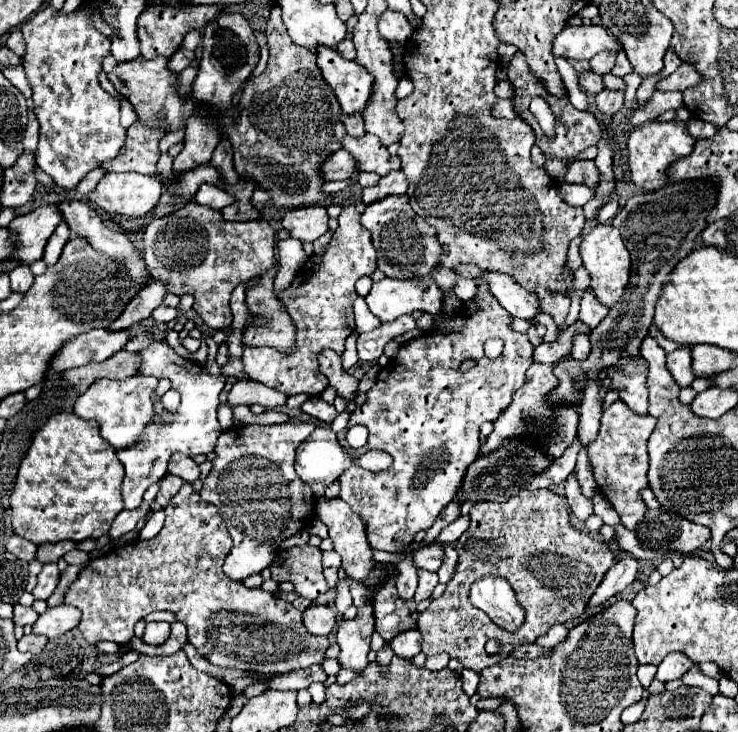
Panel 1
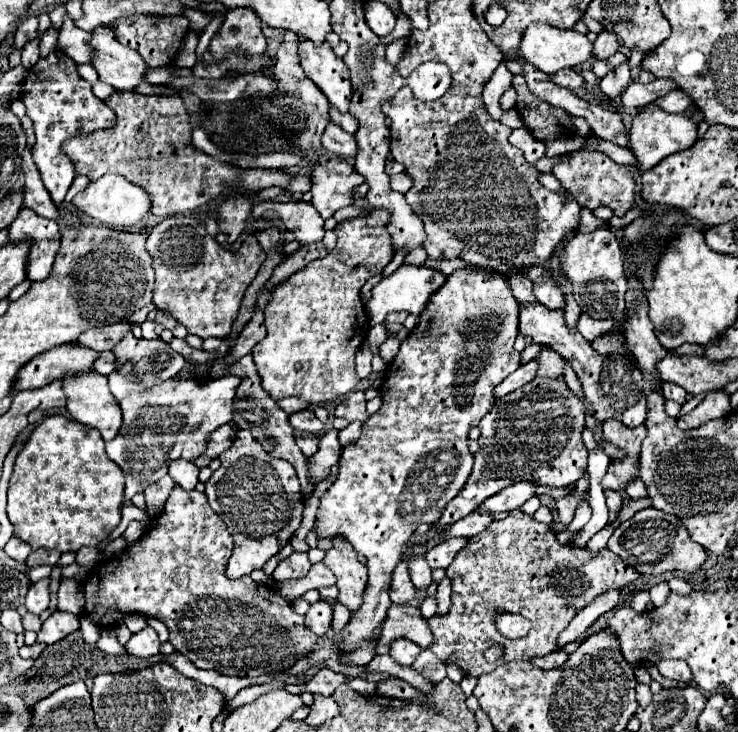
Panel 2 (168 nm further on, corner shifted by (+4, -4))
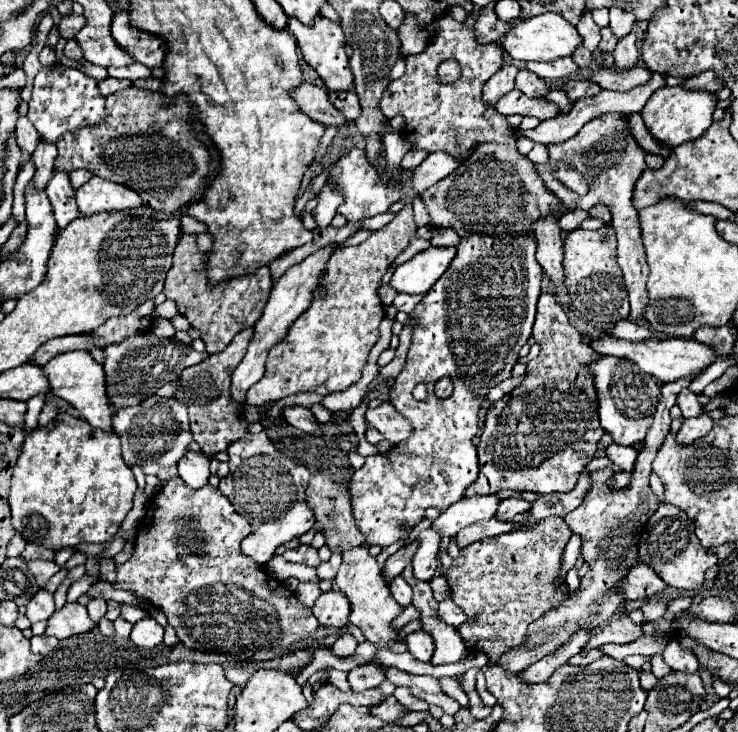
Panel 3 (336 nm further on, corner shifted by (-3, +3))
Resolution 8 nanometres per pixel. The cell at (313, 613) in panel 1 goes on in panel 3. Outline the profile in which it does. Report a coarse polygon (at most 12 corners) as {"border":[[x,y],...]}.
{"border":[[322,593],[312,613],[326,627],[344,627],[350,603],[344,593]]}

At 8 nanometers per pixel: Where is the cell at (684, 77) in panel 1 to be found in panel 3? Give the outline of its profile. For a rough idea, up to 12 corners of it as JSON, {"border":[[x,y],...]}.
{"border":[[646,67],[600,69],[592,81],[602,89],[630,91],[648,83]]}

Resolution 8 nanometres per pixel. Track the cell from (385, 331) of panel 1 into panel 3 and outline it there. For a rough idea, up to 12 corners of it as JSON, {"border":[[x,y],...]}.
{"border":[[398,295],[392,305],[398,311],[410,314],[422,297]]}

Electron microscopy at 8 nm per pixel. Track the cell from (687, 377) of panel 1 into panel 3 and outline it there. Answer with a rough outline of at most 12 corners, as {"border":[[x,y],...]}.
{"border":[[688,387],[678,393],[676,403],[682,415],[696,417],[702,411],[698,395]]}

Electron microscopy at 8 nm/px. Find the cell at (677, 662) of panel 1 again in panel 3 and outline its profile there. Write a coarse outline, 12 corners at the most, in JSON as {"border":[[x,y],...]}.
{"border":[[668,641],[664,661],[670,669],[696,673],[700,669],[696,655]]}

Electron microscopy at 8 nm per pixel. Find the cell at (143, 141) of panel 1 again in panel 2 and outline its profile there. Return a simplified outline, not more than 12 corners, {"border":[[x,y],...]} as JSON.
{"border":[[113,92],[117,124],[69,138],[75,172],[121,174],[159,218],[239,186],[309,176],[237,170],[191,146],[181,96]]}

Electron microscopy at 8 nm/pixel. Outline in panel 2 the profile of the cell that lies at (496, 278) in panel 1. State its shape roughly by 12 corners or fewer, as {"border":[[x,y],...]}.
{"border":[[523,306],[519,332],[571,362],[599,422],[647,418],[643,372],[597,354],[565,310]]}

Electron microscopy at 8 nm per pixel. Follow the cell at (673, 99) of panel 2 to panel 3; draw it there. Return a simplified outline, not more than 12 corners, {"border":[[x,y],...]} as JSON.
{"border":[[714,73],[690,77],[682,87],[716,93],[722,85]]}

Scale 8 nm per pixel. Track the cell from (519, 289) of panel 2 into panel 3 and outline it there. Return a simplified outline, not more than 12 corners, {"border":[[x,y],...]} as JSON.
{"border":[[542,291],[526,383],[492,403],[478,479],[574,489],[604,435],[582,345]]}

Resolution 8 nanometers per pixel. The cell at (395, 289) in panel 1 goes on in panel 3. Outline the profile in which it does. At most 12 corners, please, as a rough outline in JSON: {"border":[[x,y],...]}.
{"border":[[430,247],[390,279],[398,293],[424,295],[444,275],[454,247]]}

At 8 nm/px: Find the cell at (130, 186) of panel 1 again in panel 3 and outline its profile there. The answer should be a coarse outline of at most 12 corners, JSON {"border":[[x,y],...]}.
{"border":[[92,177],[76,191],[82,215],[132,211],[142,199],[126,185]]}

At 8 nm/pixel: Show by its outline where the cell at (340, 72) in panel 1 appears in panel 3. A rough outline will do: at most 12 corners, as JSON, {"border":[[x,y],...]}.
{"border":[[290,19],[304,61],[330,91],[350,91],[354,77],[340,25]]}

